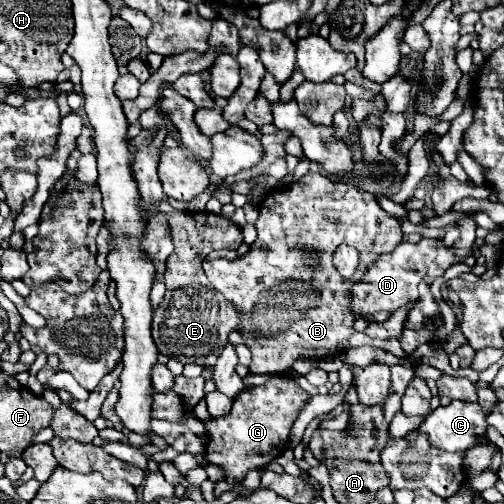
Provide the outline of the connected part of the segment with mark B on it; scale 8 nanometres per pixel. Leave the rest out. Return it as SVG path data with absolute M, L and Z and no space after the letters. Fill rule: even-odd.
M306 174L298 184L290 184L288 190L274 190L274 192L270 192L268 196L264 196L262 206L260 206L260 216L258 216L258 220L256 220L256 230L258 230L258 242L256 242L244 256L238 256L238 258L234 258L234 260L212 258L212 260L204 260L204 264L202 264L202 266L204 266L204 272L206 272L206 276L208 276L208 280L212 282L212 286L214 286L218 292L222 292L224 298L226 298L228 302L234 304L236 312L240 312L240 334L242 334L244 344L250 348L250 354L252 354L250 370L254 370L254 374L284 374L284 372L292 370L292 364L294 364L298 358L322 360L322 358L326 358L326 356L336 356L336 354L340 354L342 350L350 348L348 338L354 334L354 328L352 328L352 324L354 324L354 314L348 310L348 302L350 302L348 290L352 288L354 282L352 282L352 280L348 280L348 282L346 282L346 280L340 280L338 270L336 270L334 264L332 264L332 256L334 256L334 252L336 252L336 248L338 248L340 244L350 244L350 246L358 248L360 266L362 266L360 270L368 270L368 266L372 266L372 262L378 258L378 254L390 252L390 250L394 250L394 248L402 242L402 230L400 230L398 218L394 218L394 216L390 216L388 212L384 212L384 210L378 206L374 194L372 194L368 188L364 188L362 184L360 184L360 186L356 186L356 184L342 184L342 182L332 182L330 178L326 178L326 176L322 176L322 174ZM290 234L300 234L298 238L300 238L302 242L308 240L308 246L316 246L318 250L322 250L322 252L320 252L320 270L310 270L310 268L306 268L306 266L302 264L302 250L300 250L302 244L300 244L300 242L294 244L294 240L290 238Z

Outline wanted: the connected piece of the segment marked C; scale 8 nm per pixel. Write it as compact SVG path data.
M452 400L450 404L448 404L448 408L436 408L430 416L426 416L426 420L422 422L422 426L416 430L416 432L410 432L408 436L406 436L406 440L408 442L414 442L416 440L416 436L418 434L428 434L430 436L430 444L432 446L436 446L436 448L440 448L440 450L448 450L448 452L460 452L460 450L468 450L468 448L472 448L472 446L476 446L476 444L482 444L482 442L486 442L486 430L488 430L488 422L486 422L486 416L492 412L496 408L496 404L494 406L490 406L490 408L484 408L484 406L480 406L478 402L464 402L464 400Z

